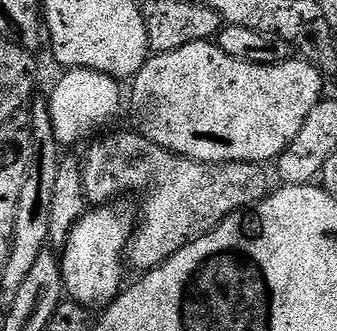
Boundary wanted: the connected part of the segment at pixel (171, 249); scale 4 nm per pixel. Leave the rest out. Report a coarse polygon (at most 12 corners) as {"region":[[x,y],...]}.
{"region":[[115,132],[81,163],[103,206],[143,195],[146,274],[269,195],[249,162],[198,164]]}

